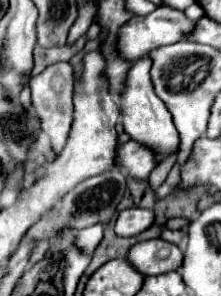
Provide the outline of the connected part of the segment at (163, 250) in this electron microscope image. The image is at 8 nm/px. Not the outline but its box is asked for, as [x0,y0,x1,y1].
[128,238,184,276]

